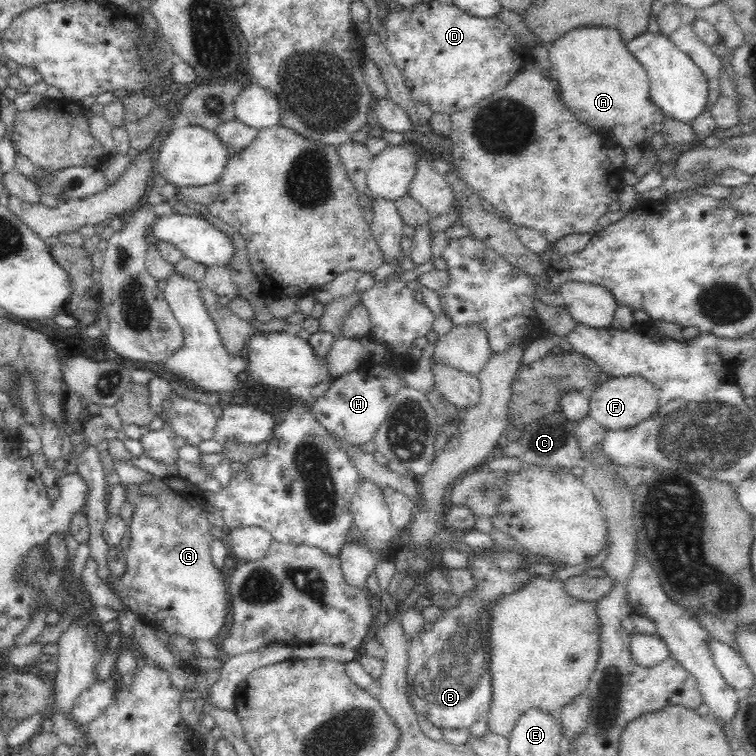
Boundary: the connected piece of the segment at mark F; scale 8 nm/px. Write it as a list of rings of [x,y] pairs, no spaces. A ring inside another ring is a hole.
[[[642,376],[611,378],[608,382],[599,383],[599,388],[589,395],[589,399],[588,414],[600,426],[610,431],[636,426],[636,423],[652,416],[659,405],[654,385],[646,381]]]

